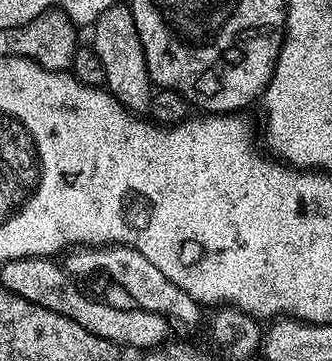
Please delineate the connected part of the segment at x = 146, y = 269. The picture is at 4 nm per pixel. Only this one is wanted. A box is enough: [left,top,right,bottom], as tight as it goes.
[61,245,199,327]

